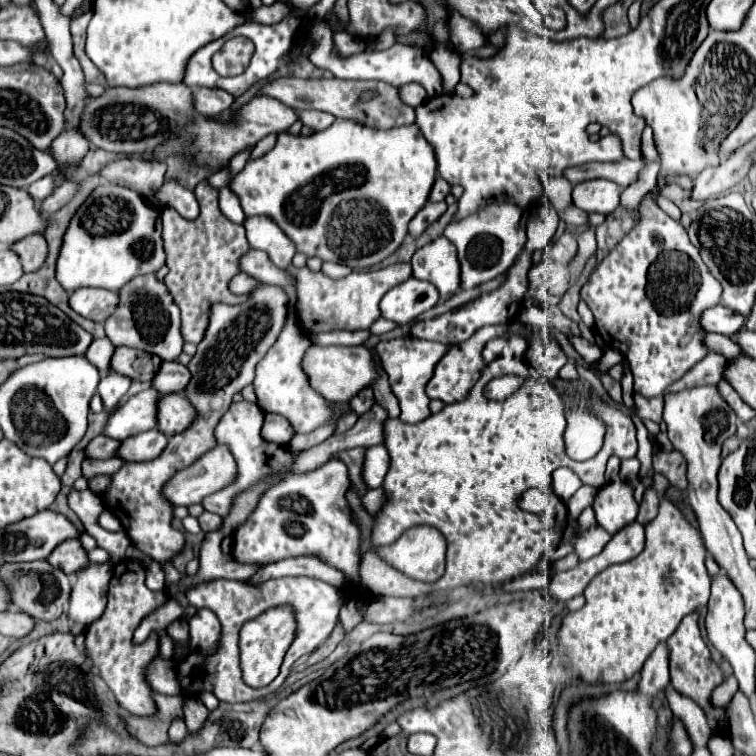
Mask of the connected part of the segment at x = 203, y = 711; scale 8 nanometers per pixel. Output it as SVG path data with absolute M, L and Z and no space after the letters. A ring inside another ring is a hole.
M190 697L190 701L186 701L184 705L184 721L186 721L188 733L198 733L206 717L208 717L208 709L204 707L204 703L198 697Z

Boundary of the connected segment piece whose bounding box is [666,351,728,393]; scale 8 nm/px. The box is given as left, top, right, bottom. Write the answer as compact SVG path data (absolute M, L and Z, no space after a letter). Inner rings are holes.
M710 351L698 365L694 365L680 381L674 381L666 393L678 393L682 389L698 387L698 385L716 385L722 379L724 367L726 367L726 357Z

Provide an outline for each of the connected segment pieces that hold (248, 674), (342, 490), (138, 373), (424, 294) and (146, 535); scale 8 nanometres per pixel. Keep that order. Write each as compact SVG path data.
M288 607L276 609L276 613L262 613L246 622L240 631L240 653L242 653L242 673L244 683L258 689L274 681L280 671L282 657L294 639L294 613Z
M330 459L310 473L290 475L274 485L260 497L262 505L256 505L248 521L234 531L234 549L240 549L240 563L268 565L280 559L314 553L346 573L344 593L348 593L348 581L358 577L360 533L358 523L348 511L346 491L348 471L340 459Z
M116 347L114 357L110 359L110 369L126 375L134 381L150 381L154 373L158 371L162 359L160 357L150 357L146 351L130 349L130 347Z
M410 277L384 295L380 309L386 319L396 321L398 325L408 325L420 313L432 309L438 301L440 297L434 285L430 285L428 281L418 281L416 277Z
M264 283L250 291L244 303L212 305L204 339L198 343L196 355L186 365L192 379L190 385L186 385L184 389L184 397L188 397L188 401L196 409L196 417L190 423L190 429L172 435L166 449L156 459L142 463L124 463L120 471L110 475L110 485L104 493L100 493L104 507L122 523L126 535L130 537L130 543L142 553L150 555L154 561L168 561L184 547L184 533L172 529L172 505L160 495L164 483L178 469L188 467L216 445L214 429L220 417L230 407L232 395L254 381L256 363L276 343L282 325L286 323L286 313L286 291L278 285Z

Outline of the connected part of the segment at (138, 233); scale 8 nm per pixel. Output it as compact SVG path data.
M100 185L70 219L56 261L58 283L68 293L80 287L118 291L136 275L156 273L164 265L166 255L160 235L160 213L138 193L118 185Z

